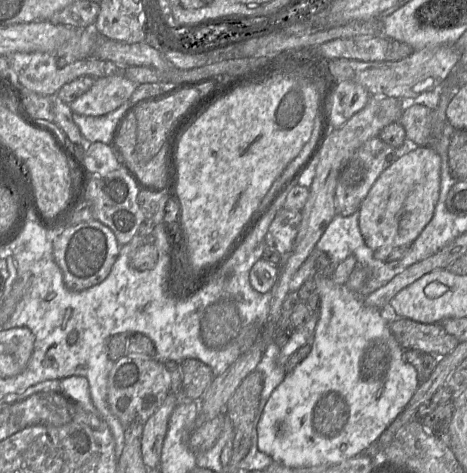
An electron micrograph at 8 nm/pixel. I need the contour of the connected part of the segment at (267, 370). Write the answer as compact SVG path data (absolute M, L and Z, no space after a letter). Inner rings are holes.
M274 342L267 344L264 348L263 357L254 370L264 376L264 387L260 397L261 413L274 389L286 376L284 366L279 363L280 350L280 347Z

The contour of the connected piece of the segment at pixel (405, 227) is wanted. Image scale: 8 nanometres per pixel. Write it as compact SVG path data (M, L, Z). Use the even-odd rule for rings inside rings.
M407 143L399 157L376 180L357 211L359 227L365 243L373 250L382 247L412 245L431 221L440 194L441 157L431 146L414 146Z

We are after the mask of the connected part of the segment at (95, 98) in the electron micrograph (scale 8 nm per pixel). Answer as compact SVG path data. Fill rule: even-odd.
M119 74L101 77L96 79L93 86L69 106L73 114L106 115L128 101L138 85Z

